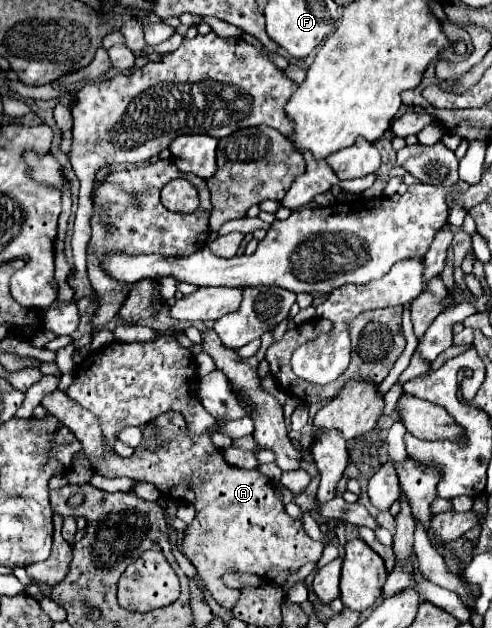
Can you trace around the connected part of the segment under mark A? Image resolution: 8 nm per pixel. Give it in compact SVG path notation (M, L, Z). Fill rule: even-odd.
M60 389L46 395L42 405L48 411L54 411L54 415L58 415L58 419L62 419L62 423L66 423L78 439L82 439L86 453L94 459L94 473L104 477L148 481L160 493L196 507L196 519L188 525L182 553L198 569L212 597L228 611L238 599L238 589L228 589L222 583L224 573L238 569L242 573L254 573L272 583L280 583L296 573L304 563L320 559L324 545L310 539L302 529L302 523L288 517L282 501L270 487L270 479L256 469L248 471L228 465L222 451L212 445L210 435L202 435L202 439L170 439L162 451L154 453L148 453L142 445L138 445L132 457L116 457L110 453L104 455L102 431L90 411L78 407L74 401L68 401Z

